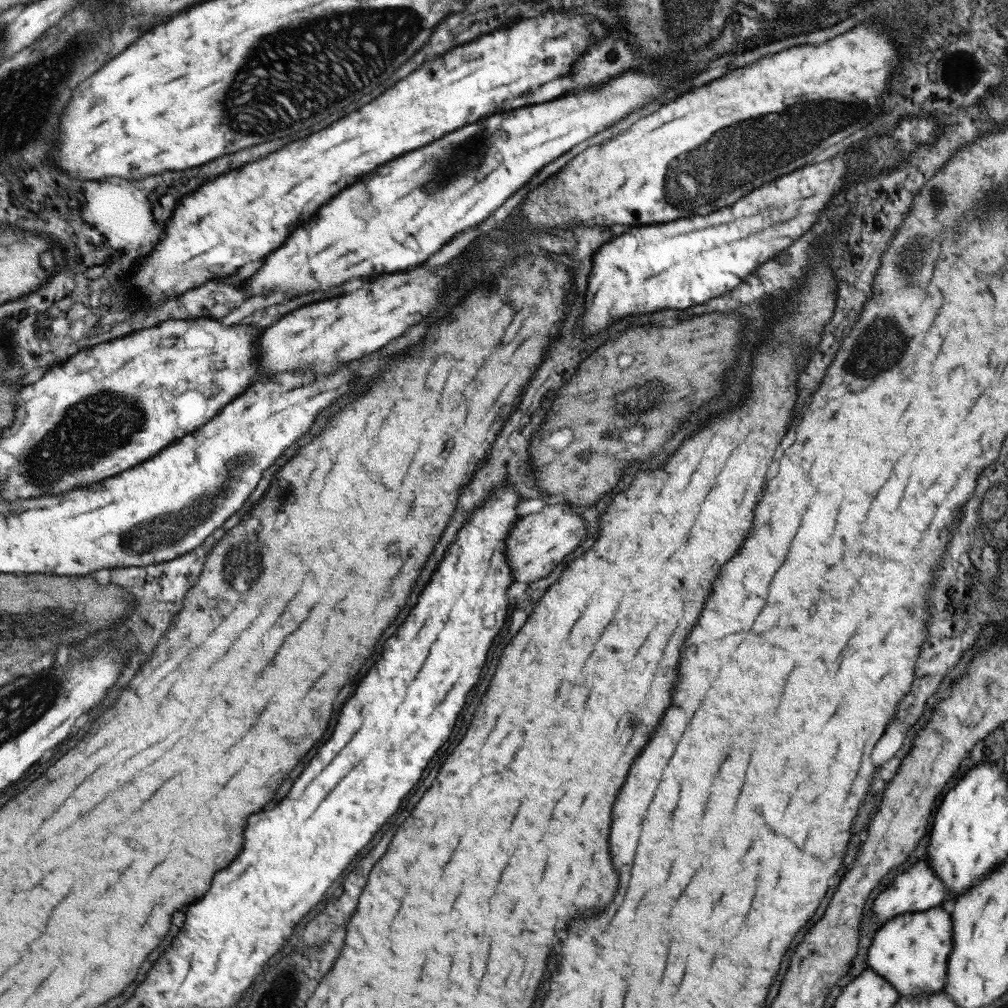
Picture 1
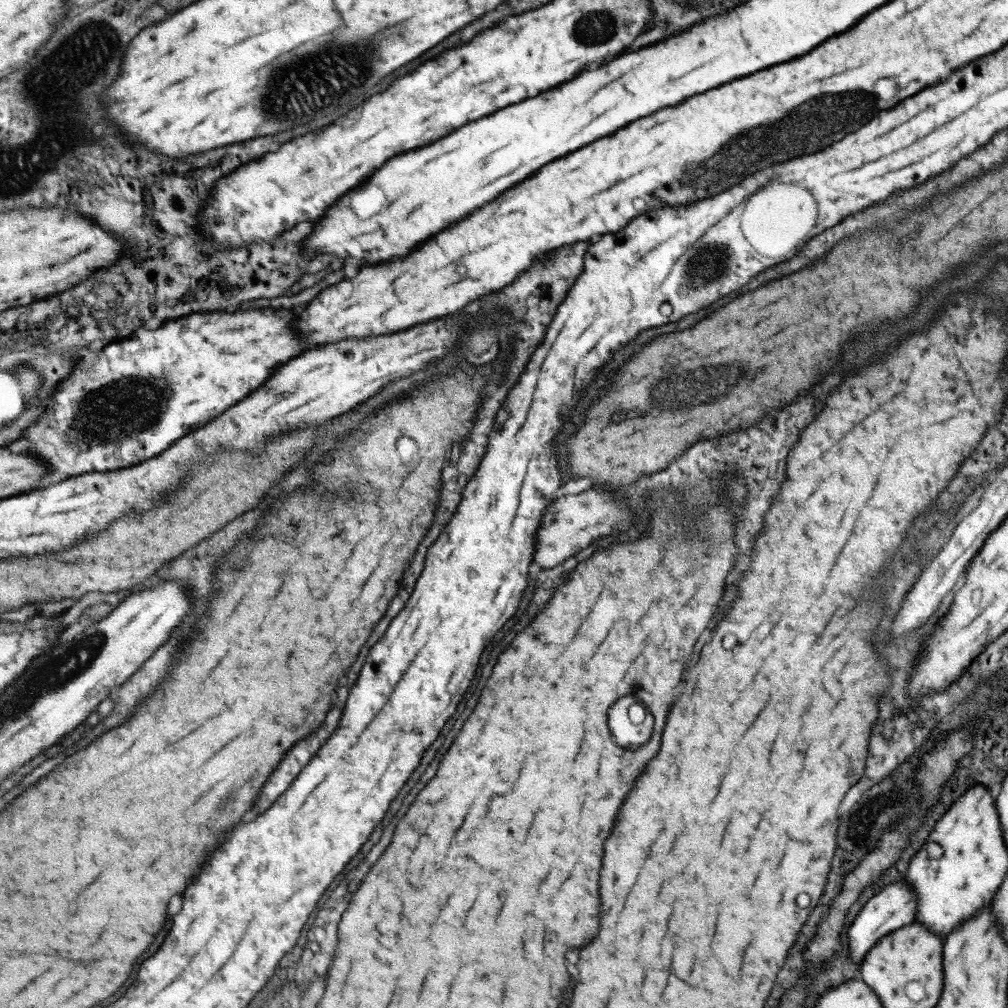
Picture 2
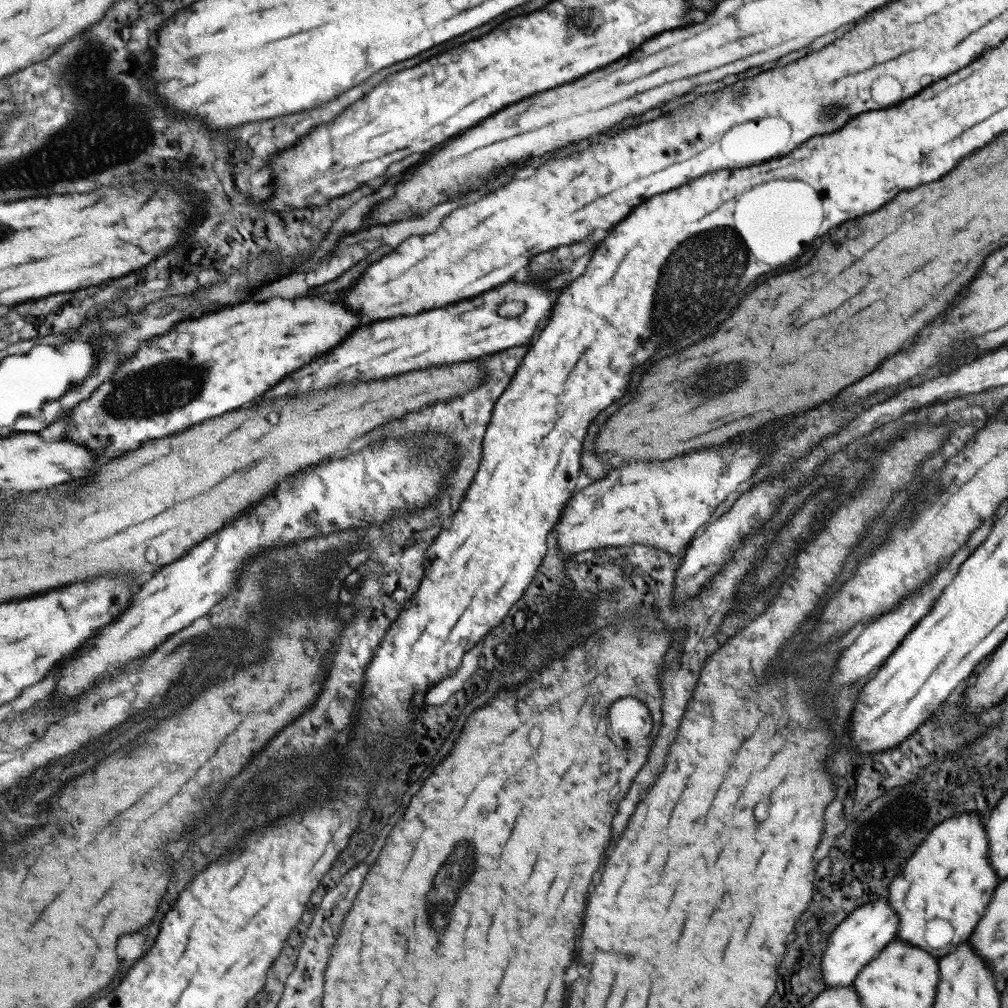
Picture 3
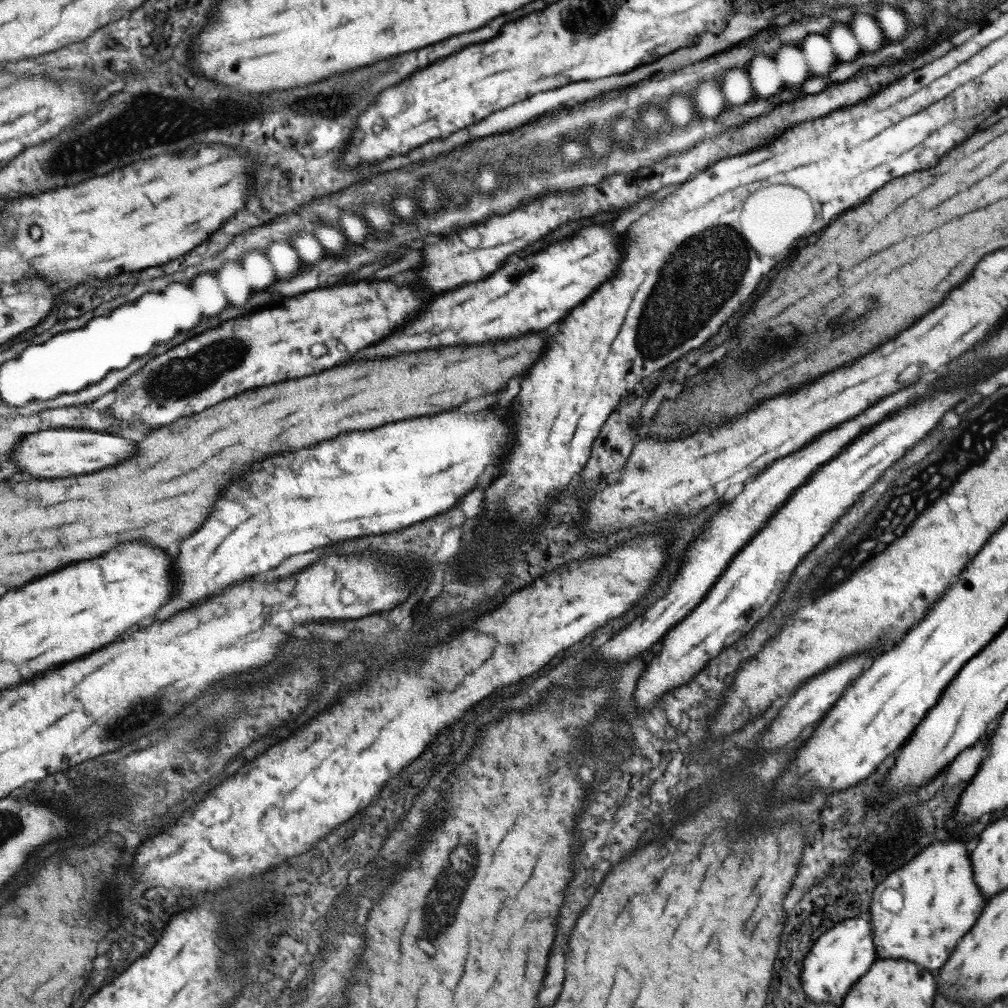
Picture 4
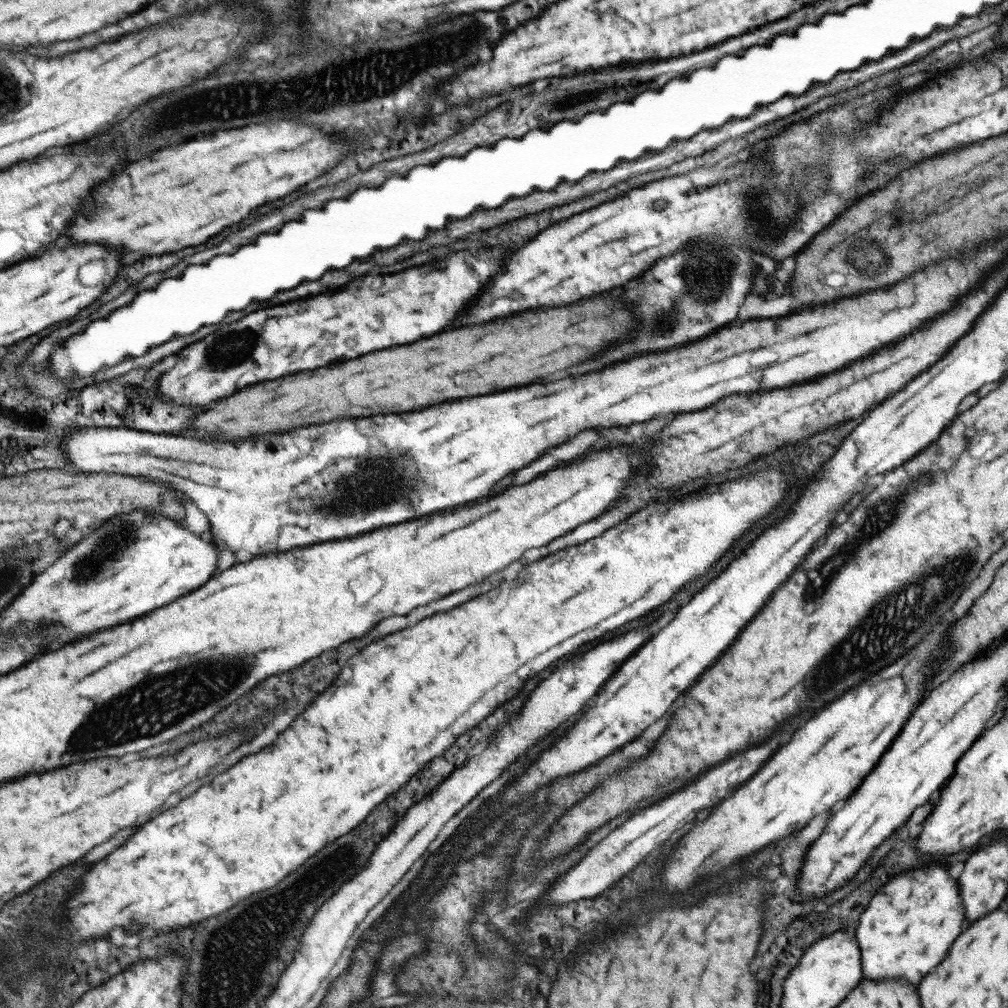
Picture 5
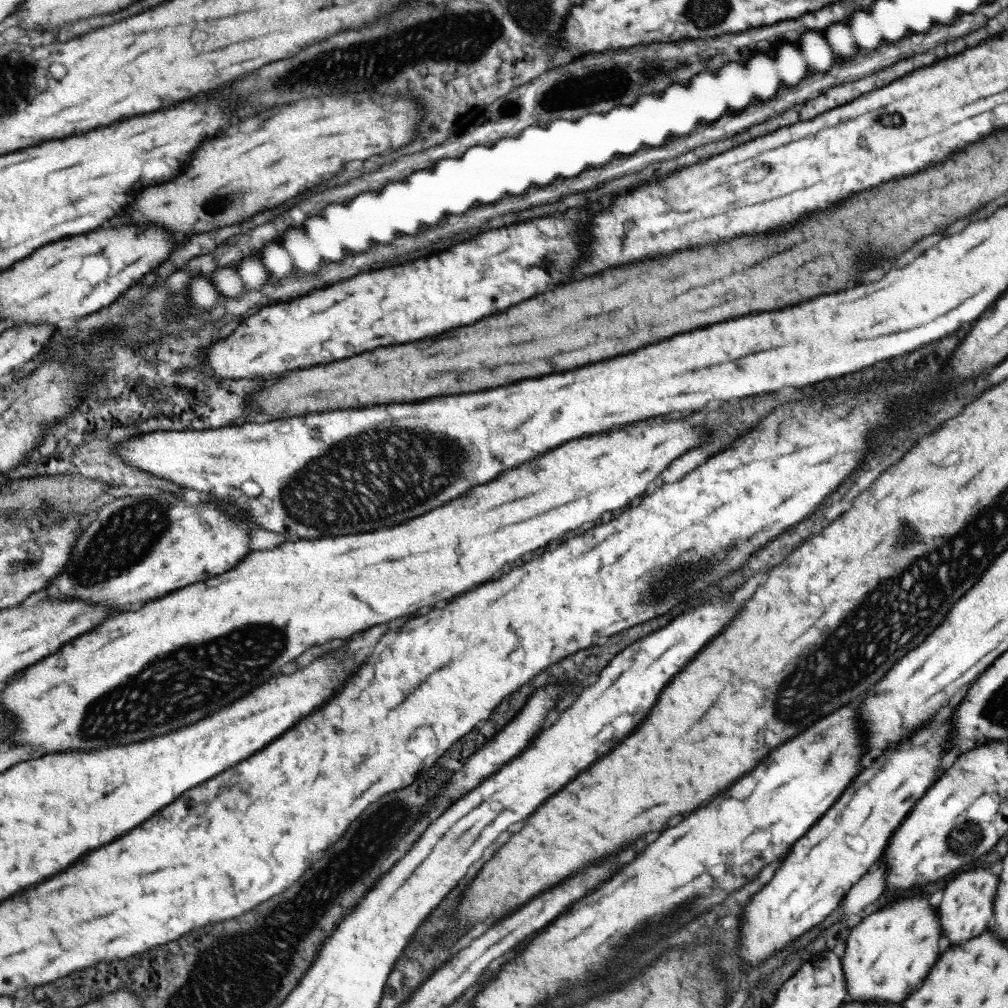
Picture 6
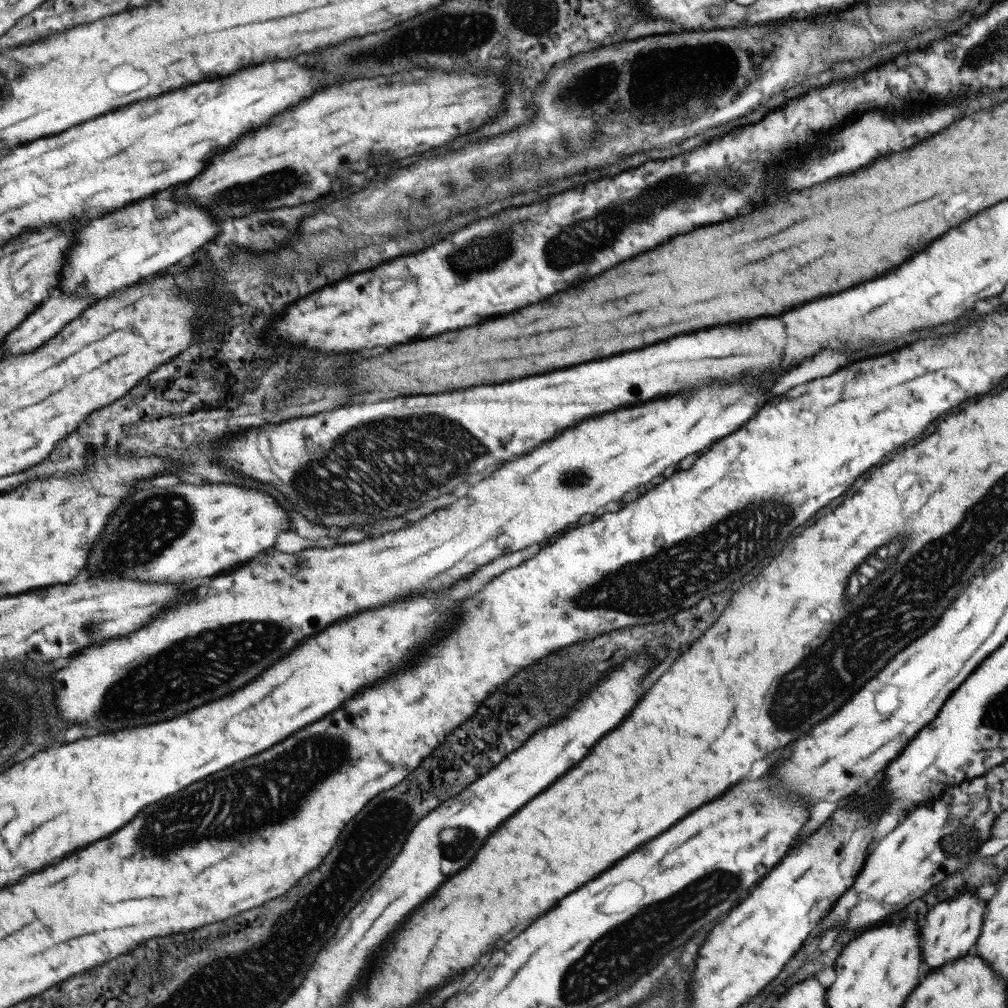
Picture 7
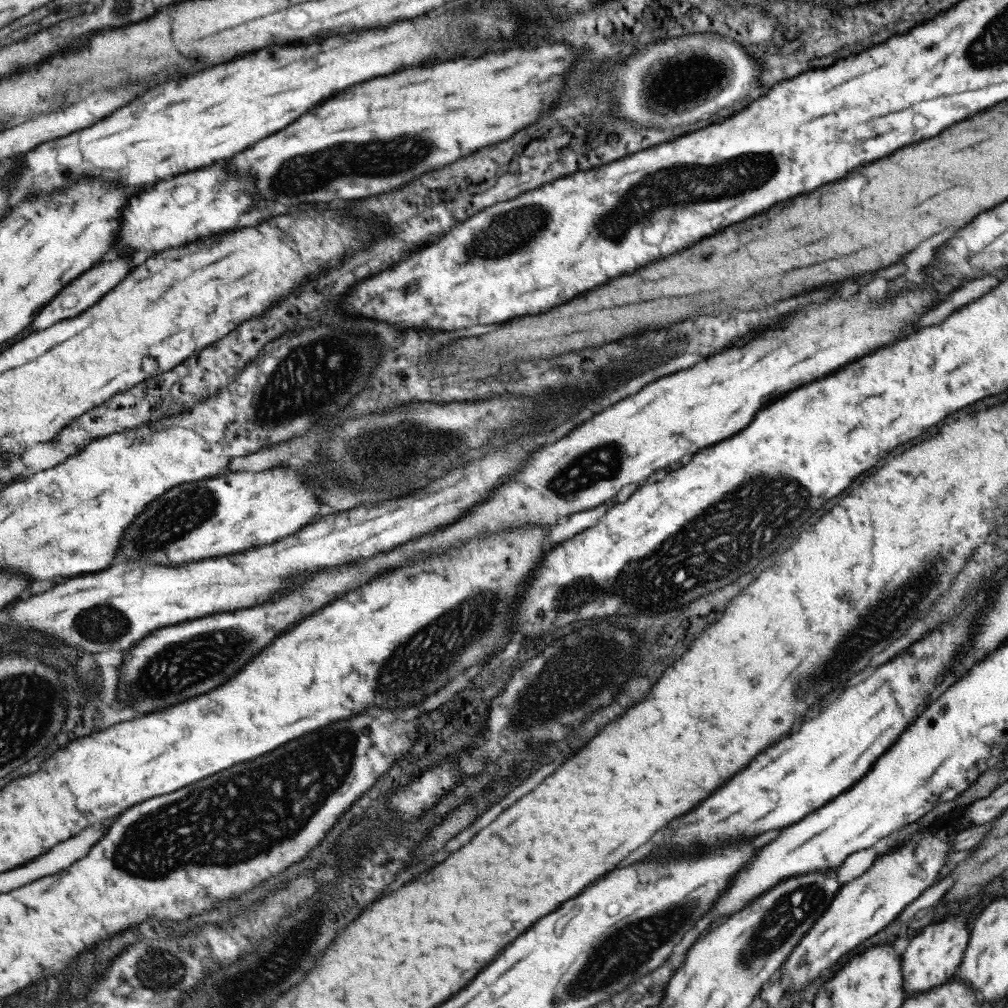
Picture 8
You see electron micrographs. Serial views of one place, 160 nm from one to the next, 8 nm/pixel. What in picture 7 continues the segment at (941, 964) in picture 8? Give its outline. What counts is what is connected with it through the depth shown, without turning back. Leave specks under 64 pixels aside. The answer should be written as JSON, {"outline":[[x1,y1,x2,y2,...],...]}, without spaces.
{"outline":[[963,892,963,894,953,894,947,897,947,900,941,902,939,896,939,904,935,904,925,915,925,924,921,926,921,954,923,960,929,968,939,968,945,962,953,962,960,956,970,952,976,943,982,920,984,919,984,911,986,902,977,898,975,892]]}

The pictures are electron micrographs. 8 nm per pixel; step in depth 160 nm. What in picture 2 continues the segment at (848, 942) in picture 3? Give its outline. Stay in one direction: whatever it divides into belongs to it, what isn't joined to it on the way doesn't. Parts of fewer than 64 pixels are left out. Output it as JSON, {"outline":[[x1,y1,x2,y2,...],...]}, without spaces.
{"outline":[[900,880,895,884,885,886,883,890,875,893,865,902,854,921,849,925,847,932,847,942,849,942,849,958,855,964,860,964,865,953,885,934,907,926,916,915,917,897,914,890,905,882]]}

